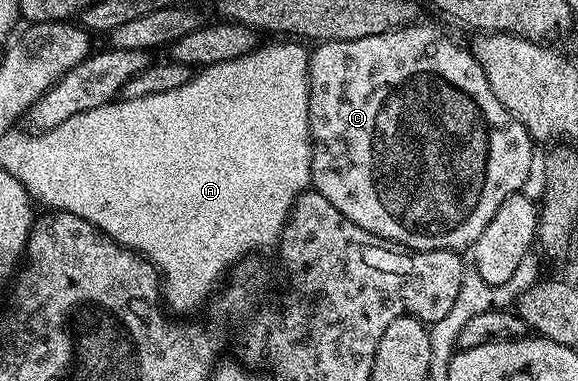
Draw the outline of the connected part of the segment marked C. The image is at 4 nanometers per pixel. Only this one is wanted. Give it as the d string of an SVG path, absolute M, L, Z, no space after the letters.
M416 22L408 28L398 28L385 34L373 34L373 38L357 38L349 42L333 42L324 40L318 45L316 52L310 53L311 68L307 72L309 82L309 130L311 131L311 182L314 191L321 193L349 222L361 226L361 230L369 230L369 234L377 234L386 240L404 244L406 248L418 248L420 252L429 250L470 249L475 240L489 226L493 214L515 192L523 192L523 183L531 176L531 147L533 141L517 122L497 102L497 94L489 86L489 78L485 78L485 70L471 53L470 47L458 44L447 32L442 32L435 24Z

